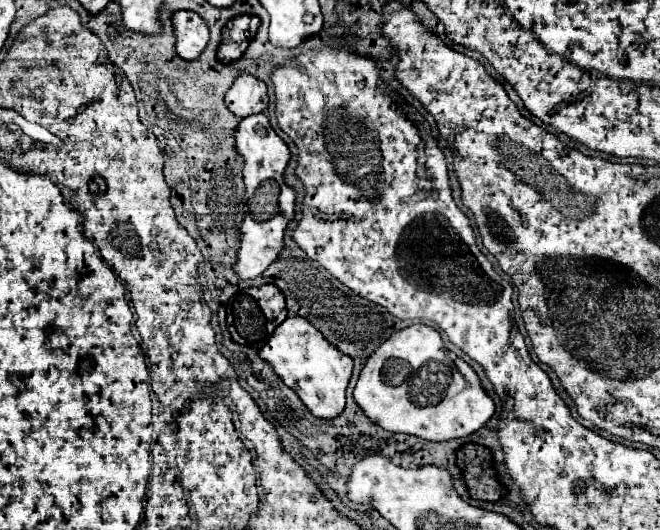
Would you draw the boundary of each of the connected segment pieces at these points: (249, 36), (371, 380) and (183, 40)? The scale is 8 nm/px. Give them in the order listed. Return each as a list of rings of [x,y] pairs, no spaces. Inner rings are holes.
[[[248,14],[236,16],[224,28],[226,30],[226,40],[236,40],[236,42],[248,40],[248,46],[250,46],[250,40],[254,40],[258,28],[260,28],[260,18],[248,16]]]
[[[412,324],[390,336],[376,352],[370,356],[360,372],[358,384],[354,388],[354,400],[366,412],[366,416],[388,432],[412,434],[430,442],[446,442],[474,434],[488,424],[496,412],[494,400],[484,392],[478,374],[470,364],[466,364],[456,354],[442,346],[438,330],[426,324]]]
[[[180,10],[172,16],[176,28],[176,52],[184,60],[196,60],[210,40],[210,28],[196,12]]]

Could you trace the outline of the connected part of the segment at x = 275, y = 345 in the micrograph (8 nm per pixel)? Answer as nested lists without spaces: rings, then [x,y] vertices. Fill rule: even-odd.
[[[288,316],[260,350],[260,356],[272,364],[274,372],[300,396],[316,418],[332,420],[342,414],[346,406],[344,392],[352,376],[352,360],[338,352],[306,318]]]

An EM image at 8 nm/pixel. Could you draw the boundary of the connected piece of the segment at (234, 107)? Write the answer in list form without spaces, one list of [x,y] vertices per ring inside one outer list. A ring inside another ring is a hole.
[[[252,74],[238,76],[230,90],[226,92],[226,106],[238,118],[264,112],[268,108],[266,84]]]

